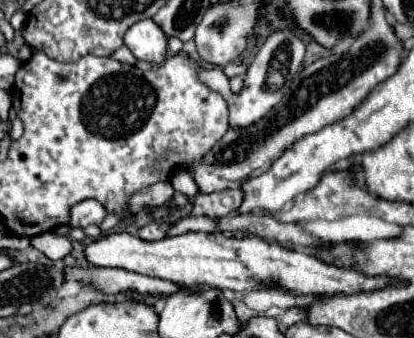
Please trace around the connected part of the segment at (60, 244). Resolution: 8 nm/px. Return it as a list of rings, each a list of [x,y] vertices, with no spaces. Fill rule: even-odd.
[[[41,233],[31,237],[31,245],[45,253],[51,261],[61,261],[67,253],[71,253],[71,241],[67,237],[59,237],[53,233]]]

